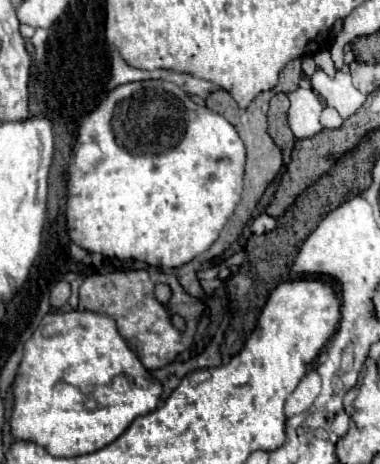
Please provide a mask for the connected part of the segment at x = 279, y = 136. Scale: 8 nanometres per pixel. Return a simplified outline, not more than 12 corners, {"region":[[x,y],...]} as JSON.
{"region":[[288,97],[270,99],[268,135],[290,161],[294,133],[288,125]]}

